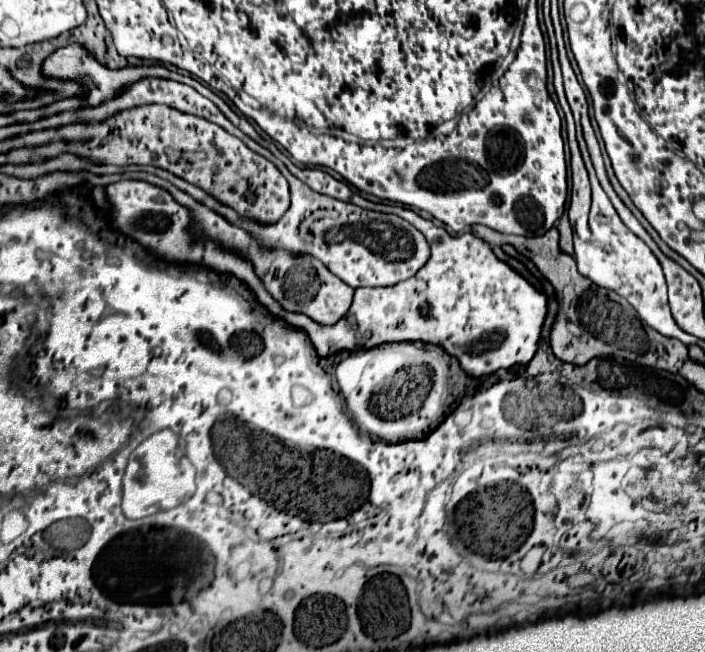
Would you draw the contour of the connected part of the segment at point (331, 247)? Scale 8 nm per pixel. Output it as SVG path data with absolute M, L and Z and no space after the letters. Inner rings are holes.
M292 173L286 177L290 181L290 195L292 203L290 209L282 215L284 227L288 227L288 239L264 239L270 247L284 247L292 253L310 253L326 263L326 267L340 277L350 287L392 287L400 281L414 277L430 259L430 247L426 237L412 227L408 221L396 215L374 213L352 203L344 203L332 199L328 195L320 195L296 179ZM324 211L320 219L312 223L312 235L304 237L300 233L300 225L304 219L318 215ZM332 233L332 239L328 239ZM334 233L342 235L344 239L334 239Z

